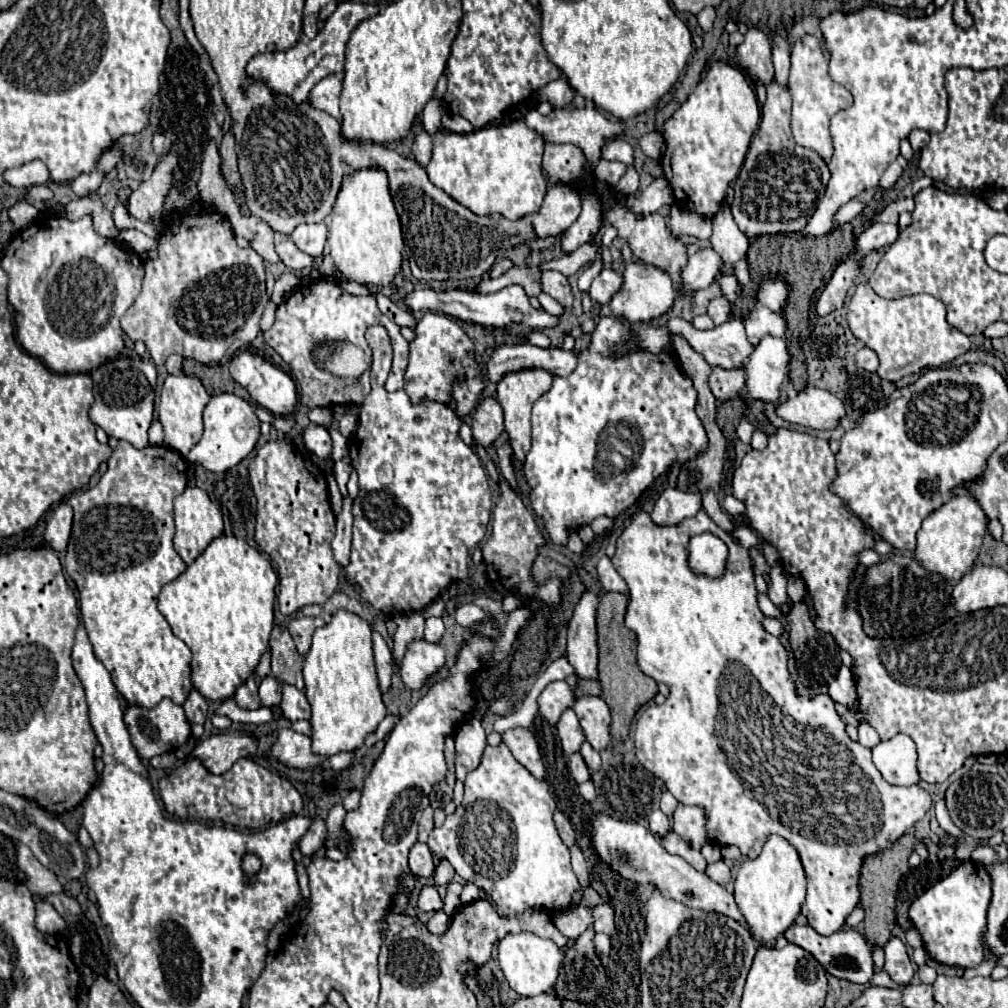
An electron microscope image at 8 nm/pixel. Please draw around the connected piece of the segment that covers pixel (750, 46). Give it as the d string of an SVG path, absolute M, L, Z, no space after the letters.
M749 28L743 44L735 48L735 62L747 70L751 80L759 80L765 86L773 82L773 62L771 62L771 42L769 38L757 30Z

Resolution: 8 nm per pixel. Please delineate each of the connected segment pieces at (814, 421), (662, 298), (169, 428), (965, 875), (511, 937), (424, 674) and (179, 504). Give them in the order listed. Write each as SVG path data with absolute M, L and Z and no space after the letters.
M807 386L797 396L779 402L775 406L775 414L793 424L815 430L829 430L835 428L845 416L845 406L835 394Z
M633 262L627 264L625 272L623 272L623 286L621 290L613 296L611 300L611 314L617 318L627 320L629 324L639 324L639 322L653 322L657 318L661 318L663 314L667 314L667 310L673 306L673 300L677 296L673 282L667 274L661 274L661 270L657 270L651 264L645 262Z
M167 376L163 390L161 390L161 404L159 404L159 420L165 430L165 446L171 450L177 450L181 456L187 456L187 452L199 442L201 430L203 430L203 408L209 402L209 394L195 376Z
M961 862L943 880L933 884L927 892L909 906L909 920L923 938L929 956L947 966L977 968L985 958L983 936L987 930L987 906L991 902L991 876L983 864Z
M519 932L519 934L507 934L505 938L501 938L497 948L499 948L501 970L509 986L519 996L537 996L553 988L553 982L557 980L557 974L559 974L559 966L563 962L563 952L557 948L553 940L539 938L533 932Z
M413 640L401 662L401 680L409 690L419 690L423 682L445 664L445 650L427 640Z
M187 488L181 496L175 498L175 524L177 532L173 538L173 546L185 564L191 564L209 546L211 540L223 534L221 510L211 502L207 492L201 488Z

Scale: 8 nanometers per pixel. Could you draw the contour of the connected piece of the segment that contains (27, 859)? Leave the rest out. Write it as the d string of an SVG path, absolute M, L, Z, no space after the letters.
M17 844L17 866L29 876L25 884L33 894L63 892L63 886L59 884L57 876L51 870L43 868L43 864L33 856L33 852L29 852L25 844Z

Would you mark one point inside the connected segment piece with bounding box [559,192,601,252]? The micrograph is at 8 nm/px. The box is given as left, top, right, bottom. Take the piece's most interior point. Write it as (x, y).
(579, 232)

